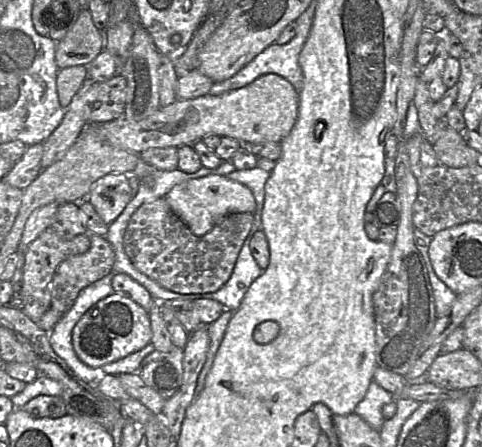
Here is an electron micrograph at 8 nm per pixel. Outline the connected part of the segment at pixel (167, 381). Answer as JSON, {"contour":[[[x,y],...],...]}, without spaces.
{"contour":[[[178,347],[168,352],[155,349],[142,360],[138,375],[146,385],[168,399],[182,384],[183,356],[183,349]]]}

